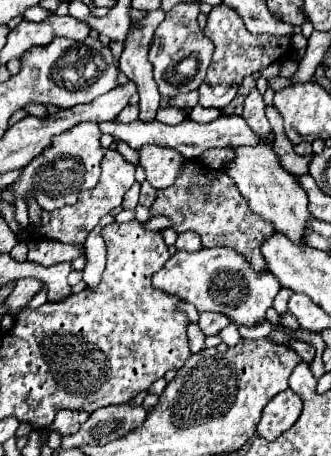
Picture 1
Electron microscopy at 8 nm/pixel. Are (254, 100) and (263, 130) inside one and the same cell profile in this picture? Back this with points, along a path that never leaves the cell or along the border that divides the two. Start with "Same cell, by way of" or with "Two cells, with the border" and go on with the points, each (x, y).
Same cell, by way of (255, 118)

